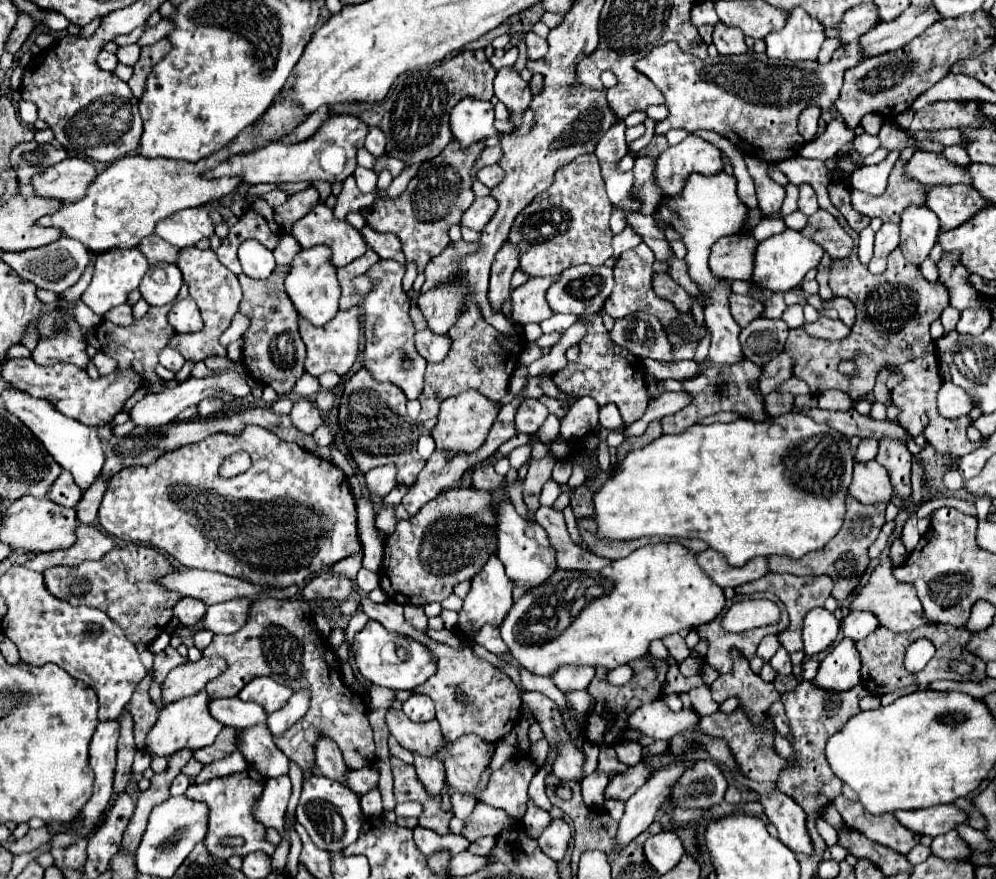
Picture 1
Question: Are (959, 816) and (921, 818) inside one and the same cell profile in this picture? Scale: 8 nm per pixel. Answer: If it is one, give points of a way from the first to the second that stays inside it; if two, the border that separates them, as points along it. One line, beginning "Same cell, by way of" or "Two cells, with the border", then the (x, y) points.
Same cell, by way of (940, 818)

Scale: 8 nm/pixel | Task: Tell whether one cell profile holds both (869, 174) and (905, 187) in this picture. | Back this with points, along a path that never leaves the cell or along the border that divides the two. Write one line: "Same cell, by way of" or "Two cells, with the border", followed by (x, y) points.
Two cells, with the border (851, 188), (869, 193), (869, 196), (882, 195), (886, 190), (888, 177), (896, 161), (899, 159)

